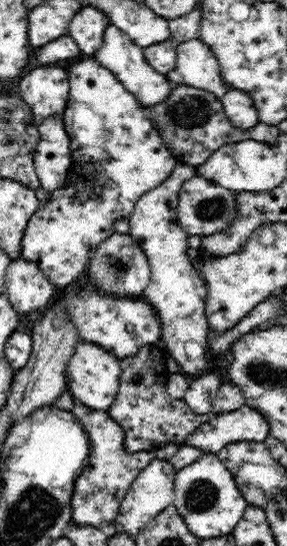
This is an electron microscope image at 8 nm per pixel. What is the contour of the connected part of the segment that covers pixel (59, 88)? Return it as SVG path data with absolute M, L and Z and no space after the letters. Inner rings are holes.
M33 64L16 83L21 97L32 106L33 118L42 124L48 116L63 114L69 101L67 68L56 64Z

